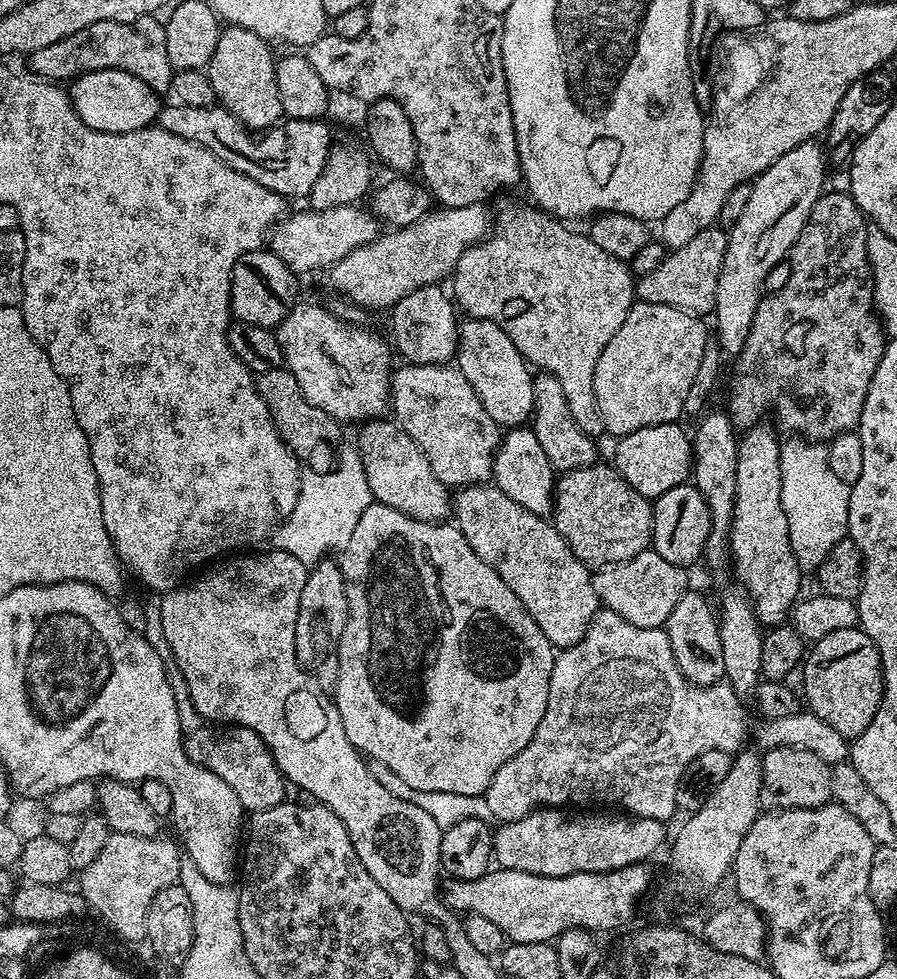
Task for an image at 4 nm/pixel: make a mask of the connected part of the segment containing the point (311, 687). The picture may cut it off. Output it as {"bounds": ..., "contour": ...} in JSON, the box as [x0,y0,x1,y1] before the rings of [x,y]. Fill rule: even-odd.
{"bounds":[159,550,442,914],"contour":[[[264,550],[221,559],[212,566],[217,568],[202,573],[197,580],[189,579],[159,597],[162,630],[166,633],[166,642],[170,642],[171,663],[182,670],[190,702],[201,721],[248,728],[261,736],[285,781],[309,792],[313,801],[330,809],[342,826],[346,826],[346,834],[350,834],[350,842],[354,842],[362,866],[370,870],[370,878],[374,878],[374,882],[378,882],[378,886],[382,886],[406,914],[423,914],[427,904],[438,899],[436,875],[442,872],[442,829],[426,811],[411,802],[394,798],[370,774],[367,759],[352,745],[350,738],[346,738],[346,730],[342,730],[342,718],[335,699],[324,693],[323,686],[296,657],[294,630],[309,565],[294,558],[294,554],[279,550],[260,551]]]}

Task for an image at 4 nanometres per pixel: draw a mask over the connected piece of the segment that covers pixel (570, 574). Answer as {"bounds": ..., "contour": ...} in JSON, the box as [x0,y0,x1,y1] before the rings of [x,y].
{"bounds":[454,484,601,650],"contour":[[[474,484],[455,493],[454,523],[466,538],[466,542],[470,542],[474,554],[478,554],[478,558],[489,564],[502,578],[502,582],[506,582],[506,586],[510,586],[510,590],[518,594],[518,602],[526,606],[530,618],[538,622],[538,630],[546,634],[553,648],[563,650],[574,646],[583,638],[590,622],[596,617],[601,602],[594,590],[589,567],[574,556],[551,519],[530,514],[526,506],[518,506],[514,498],[506,498],[500,488],[488,484]]]}

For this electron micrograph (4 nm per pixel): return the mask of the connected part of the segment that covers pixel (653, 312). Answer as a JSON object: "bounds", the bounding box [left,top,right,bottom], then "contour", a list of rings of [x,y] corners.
{"bounds":[594,303,710,438],"contour":[[[633,303],[618,334],[606,342],[606,350],[602,350],[602,358],[598,358],[598,366],[594,370],[594,398],[602,414],[605,433],[613,432],[613,437],[619,438],[646,426],[670,424],[681,419],[686,394],[693,385],[694,374],[701,365],[703,347],[710,337],[704,323],[701,317],[674,306]]]}

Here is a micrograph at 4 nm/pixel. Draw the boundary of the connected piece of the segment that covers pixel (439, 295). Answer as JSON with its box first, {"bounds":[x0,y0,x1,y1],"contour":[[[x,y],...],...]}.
{"bounds":[390,284,458,364],"contour":[[[427,284],[402,298],[390,310],[392,316],[392,340],[396,343],[395,351],[405,357],[410,364],[448,364],[456,354],[456,334],[458,331],[458,312],[454,307],[454,300],[447,291],[443,292],[440,284]]]}

